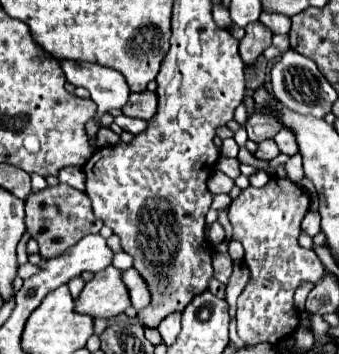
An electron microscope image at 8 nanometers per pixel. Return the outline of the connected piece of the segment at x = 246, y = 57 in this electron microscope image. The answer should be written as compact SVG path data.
M255 22L255 24L249 24L245 28L245 36L239 44L239 54L243 58L245 64L253 66L257 56L263 54L263 50L267 46L271 46L271 38L273 38L273 32L267 30L261 22Z

